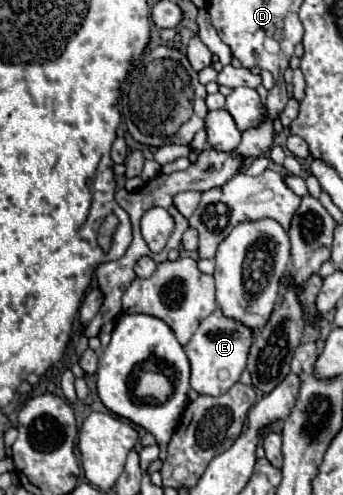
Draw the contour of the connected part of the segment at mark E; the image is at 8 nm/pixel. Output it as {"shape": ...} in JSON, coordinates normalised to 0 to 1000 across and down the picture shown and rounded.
{"shape":[[[636,626],[618,630],[601,646],[589,646],[560,687],[536,699],[536,711],[560,739],[560,756],[554,756],[560,788],[606,800],[641,800],[665,792],[676,776],[694,772],[700,756],[717,743],[729,695],[735,695],[735,679],[723,663],[706,663],[706,655],[682,655],[682,646],[659,646]]]}

